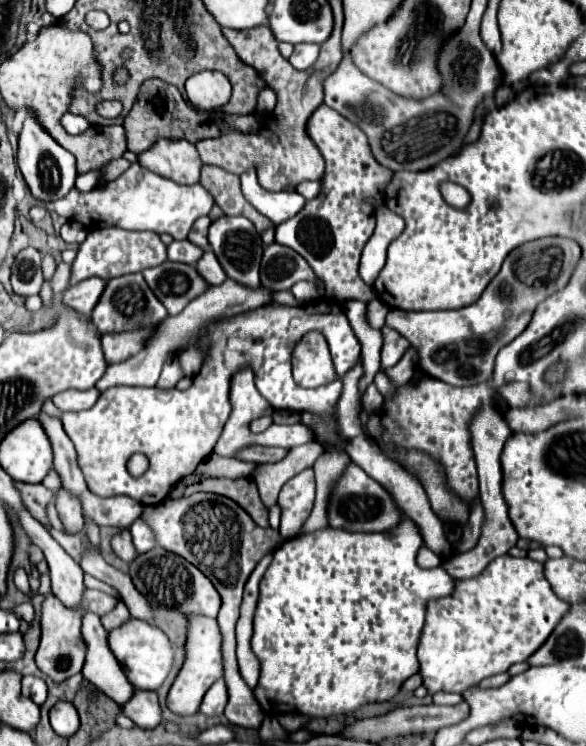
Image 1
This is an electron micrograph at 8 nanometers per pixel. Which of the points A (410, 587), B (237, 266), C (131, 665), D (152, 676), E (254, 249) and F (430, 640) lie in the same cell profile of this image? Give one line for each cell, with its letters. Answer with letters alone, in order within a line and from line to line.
A
B E
C D
F

